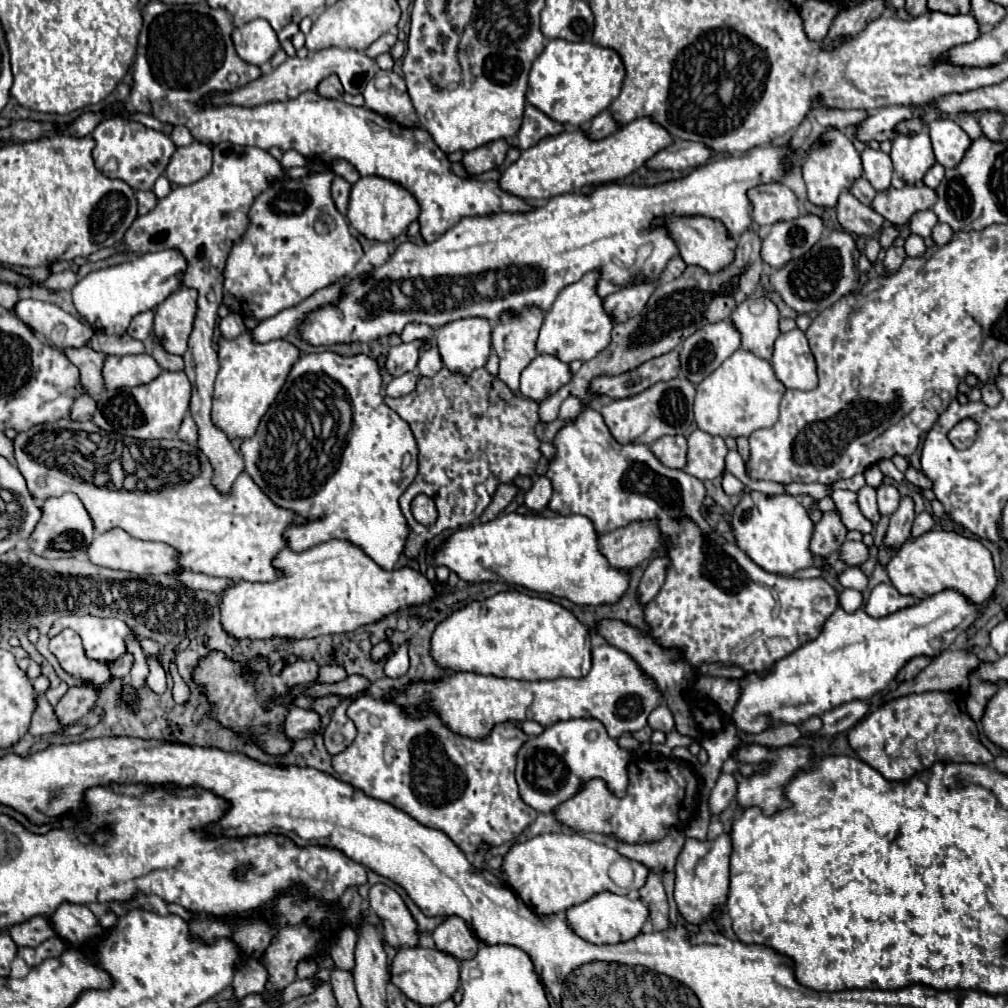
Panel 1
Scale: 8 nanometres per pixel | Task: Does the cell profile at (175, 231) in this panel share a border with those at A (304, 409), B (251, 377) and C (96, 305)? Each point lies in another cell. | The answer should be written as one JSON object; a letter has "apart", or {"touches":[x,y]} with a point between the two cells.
{"A":{"touches":[243,460]},"B":{"touches":[212,396]},"C":{"touches":[167,249]}}

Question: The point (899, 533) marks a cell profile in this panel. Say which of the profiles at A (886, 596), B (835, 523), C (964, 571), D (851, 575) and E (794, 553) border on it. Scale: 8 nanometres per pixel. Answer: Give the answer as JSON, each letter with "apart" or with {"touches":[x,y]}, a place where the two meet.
{"A":"apart","B":"apart","C":{"touches":[902,544]},"D":"apart","E":"apart"}

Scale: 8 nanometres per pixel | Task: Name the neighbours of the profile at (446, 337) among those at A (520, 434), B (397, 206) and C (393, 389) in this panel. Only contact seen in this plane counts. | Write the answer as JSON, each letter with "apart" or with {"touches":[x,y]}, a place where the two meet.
{"A":{"touches":[461,373]},"B":"apart","C":"apart"}

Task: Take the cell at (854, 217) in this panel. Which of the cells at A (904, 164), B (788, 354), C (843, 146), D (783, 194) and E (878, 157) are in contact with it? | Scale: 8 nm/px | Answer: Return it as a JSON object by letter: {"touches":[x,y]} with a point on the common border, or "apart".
{"A":"apart","B":"apart","C":{"touches":[838,198]},"D":"apart","E":"apart"}

